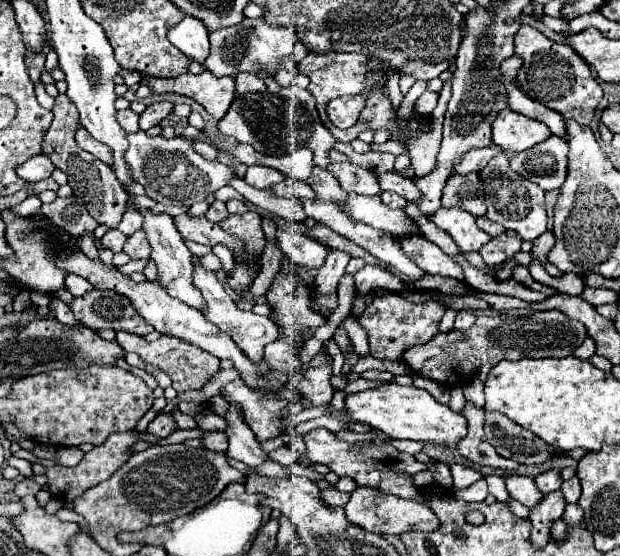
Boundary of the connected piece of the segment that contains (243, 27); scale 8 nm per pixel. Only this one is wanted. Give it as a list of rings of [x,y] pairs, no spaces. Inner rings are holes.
[[[245,18],[237,26],[209,34],[209,40],[211,40],[211,54],[205,60],[205,68],[211,70],[215,76],[235,76],[237,72],[255,72],[255,62],[265,66],[265,72],[261,76],[271,76],[273,72],[277,72],[279,62],[293,52],[297,34],[293,32],[293,28],[269,26],[265,18],[257,20]]]

